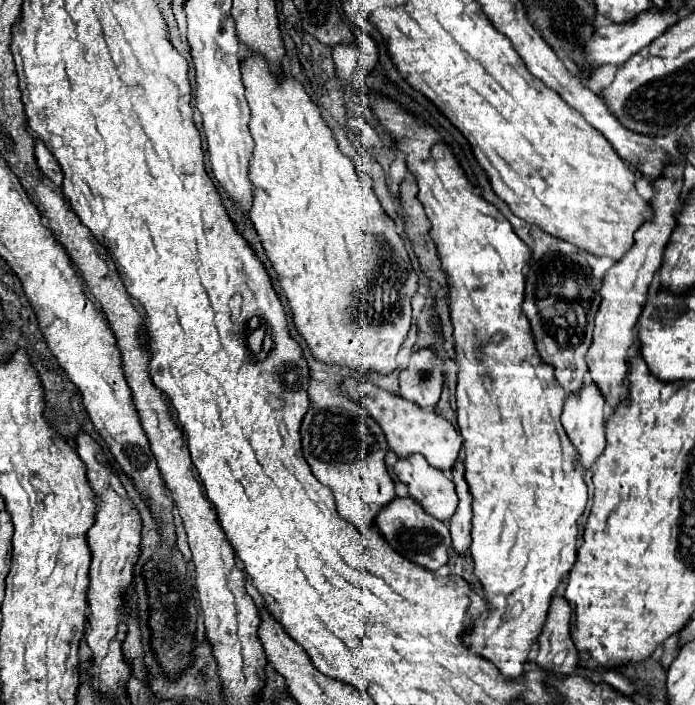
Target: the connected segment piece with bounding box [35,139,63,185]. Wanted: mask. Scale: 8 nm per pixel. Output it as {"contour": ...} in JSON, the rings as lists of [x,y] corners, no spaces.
{"contour":[[[35,139],[35,159],[39,169],[57,185],[61,185],[63,181],[63,171],[59,167],[59,163],[55,161],[55,157],[51,155],[51,151],[45,147],[45,143],[41,139]]]}

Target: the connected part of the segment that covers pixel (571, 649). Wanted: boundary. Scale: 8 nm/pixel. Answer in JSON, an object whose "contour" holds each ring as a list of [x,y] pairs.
{"contour":[[[563,595],[551,599],[551,609],[547,613],[545,627],[539,635],[539,651],[535,663],[547,673],[575,673],[577,669],[577,649],[571,641],[571,607]]]}

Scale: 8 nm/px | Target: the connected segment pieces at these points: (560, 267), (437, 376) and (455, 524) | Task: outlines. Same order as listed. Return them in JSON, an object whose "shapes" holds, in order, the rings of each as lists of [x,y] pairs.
{"shapes":[[[[549,253],[537,265],[531,267],[527,275],[527,297],[523,311],[531,321],[531,329],[535,333],[537,349],[541,357],[555,367],[555,377],[573,393],[581,389],[587,379],[587,363],[585,355],[591,347],[593,337],[593,319],[601,303],[601,281],[593,275],[589,263],[579,255],[565,253]]],[[[435,347],[417,349],[411,355],[409,365],[399,373],[399,395],[405,397],[405,399],[409,399],[409,401],[413,401],[413,403],[417,403],[423,409],[433,409],[435,403],[439,401],[443,385],[445,385],[443,365],[445,365],[445,361],[443,361],[439,349],[435,349]]],[[[459,457],[455,463],[455,469],[451,469],[451,479],[457,487],[459,505],[455,515],[451,517],[451,539],[453,547],[459,553],[465,553],[471,545],[471,493],[467,489],[467,481],[463,481],[463,459]]]]}

